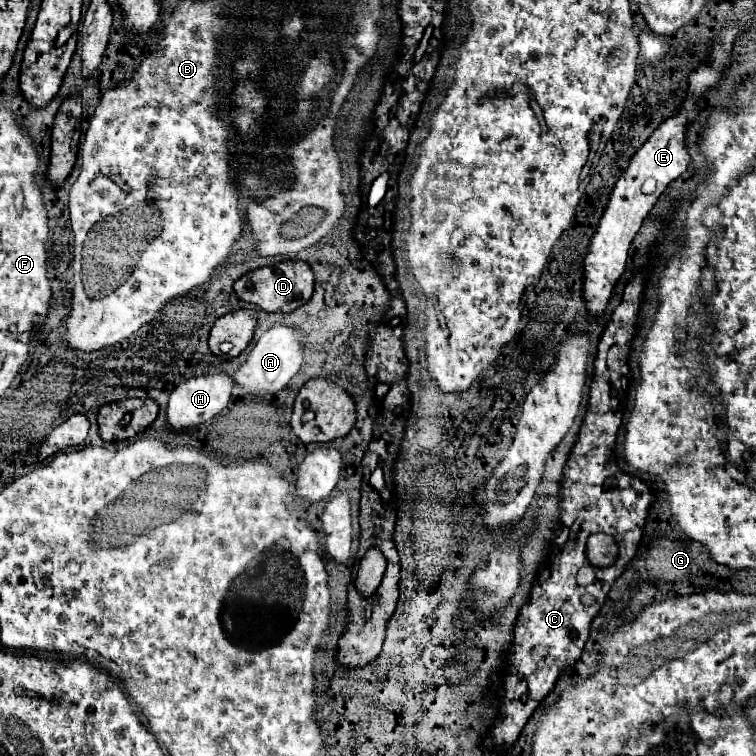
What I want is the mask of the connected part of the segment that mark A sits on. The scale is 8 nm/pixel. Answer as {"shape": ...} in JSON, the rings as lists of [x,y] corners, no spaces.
{"shape":[[[276,324],[268,332],[264,332],[262,338],[256,342],[256,346],[250,350],[248,358],[234,374],[234,384],[238,384],[246,396],[272,398],[288,386],[288,382],[298,374],[300,366],[302,366],[302,344],[298,330],[286,324]]]}

